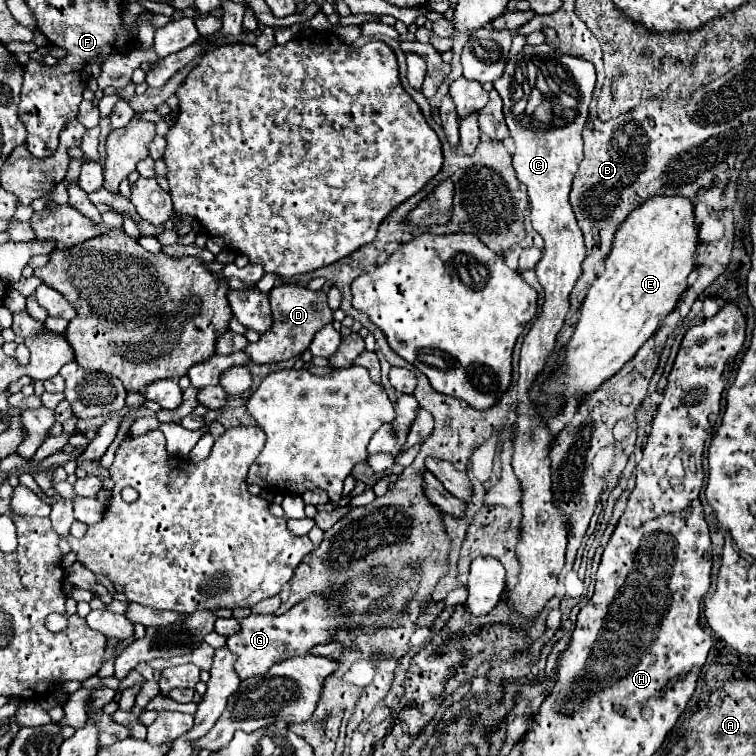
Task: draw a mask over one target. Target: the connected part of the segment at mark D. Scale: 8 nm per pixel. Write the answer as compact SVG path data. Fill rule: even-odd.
M280 284L274 286L268 292L270 306L272 306L272 318L274 324L270 330L260 334L260 340L254 344L248 344L244 352L254 364L266 364L266 362L282 362L300 356L312 342L316 330L332 322L332 310L326 304L326 296L322 292L312 292L308 288L296 286L296 284Z

